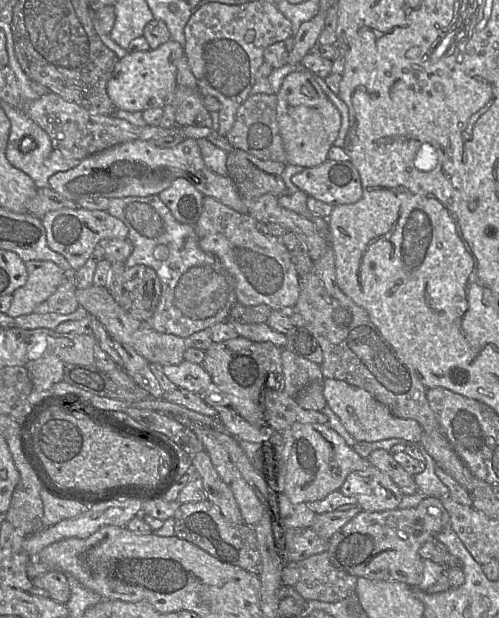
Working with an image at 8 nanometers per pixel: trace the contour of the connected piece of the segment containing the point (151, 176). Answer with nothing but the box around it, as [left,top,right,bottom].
[49,138,246,214]

